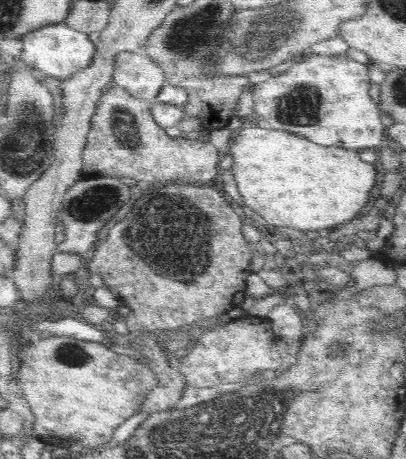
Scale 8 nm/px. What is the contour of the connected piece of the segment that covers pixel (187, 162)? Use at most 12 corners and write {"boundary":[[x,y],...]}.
{"boundary":[[104,90],[85,177],[210,185],[216,147],[156,126],[148,101]]}

